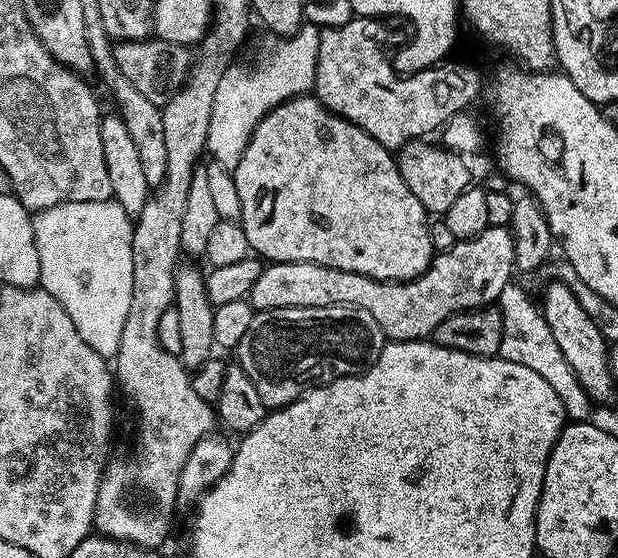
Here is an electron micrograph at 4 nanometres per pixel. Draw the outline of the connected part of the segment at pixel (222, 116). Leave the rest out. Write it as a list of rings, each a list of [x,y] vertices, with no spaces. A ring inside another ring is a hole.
[[[306,23],[301,26],[296,37],[288,39],[270,40],[270,45],[265,46],[254,59],[253,65],[245,66],[233,63],[223,75],[221,89],[215,91],[215,107],[211,111],[211,127],[207,135],[207,153],[216,164],[227,170],[232,170],[239,163],[255,127],[275,107],[279,107],[284,101],[290,101],[293,97],[308,94],[315,83],[315,71],[319,59],[319,39],[321,34],[318,26]]]

